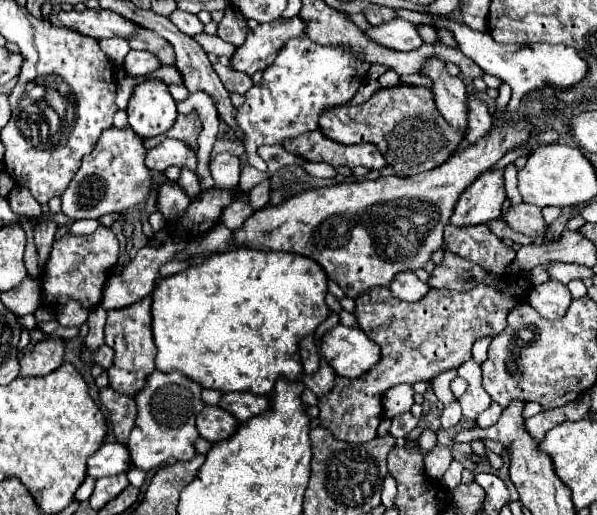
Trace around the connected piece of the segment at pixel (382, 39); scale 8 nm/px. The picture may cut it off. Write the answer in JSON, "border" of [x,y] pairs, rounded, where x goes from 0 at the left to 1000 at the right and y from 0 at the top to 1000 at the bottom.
{"border":[[[660,35],[653,43],[620,50],[616,58],[610,58],[610,66],[637,89],[670,97],[670,101],[687,101],[687,97],[697,97],[707,89],[707,74],[704,74],[697,50],[673,35]]]}

